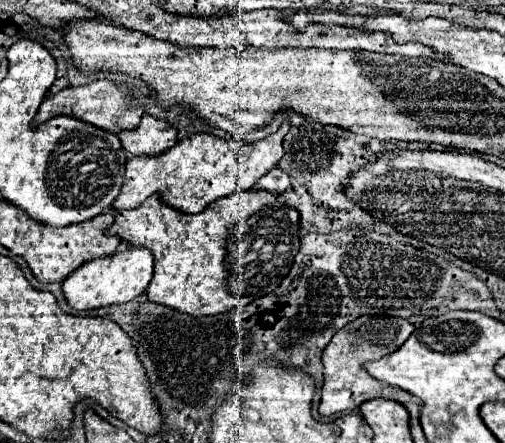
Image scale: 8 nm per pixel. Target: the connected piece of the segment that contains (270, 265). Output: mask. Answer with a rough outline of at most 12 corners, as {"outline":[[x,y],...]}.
{"outline":[[270,191],[190,215],[150,195],[106,231],[150,247],[148,299],[194,317],[272,293],[300,215]]}

